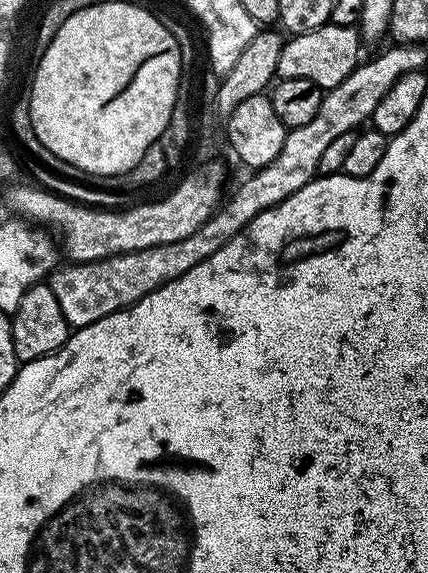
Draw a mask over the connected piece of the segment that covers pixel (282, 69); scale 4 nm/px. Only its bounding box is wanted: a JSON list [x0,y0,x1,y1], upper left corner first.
[275,22,361,90]

